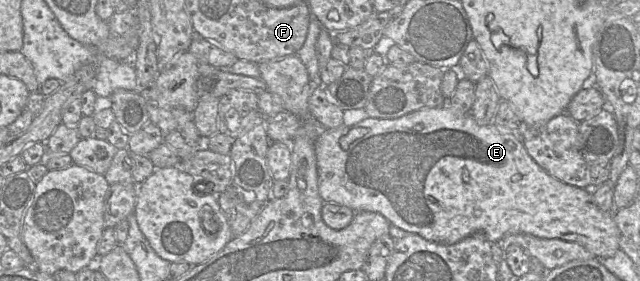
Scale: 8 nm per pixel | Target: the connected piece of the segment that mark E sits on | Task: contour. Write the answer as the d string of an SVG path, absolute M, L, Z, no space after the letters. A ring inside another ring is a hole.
M447 103L440 108L422 109L395 119L368 117L354 125L343 124L337 128L322 129L314 143L319 178L319 193L324 203L334 202L350 207L354 211L379 213L391 225L439 244L453 245L475 234L483 235L491 243L499 243L508 234L522 233L543 239L562 239L578 243L591 252L596 259L613 256L620 249L619 231L613 218L614 212L604 212L600 209L592 198L591 189L566 184L546 172L531 158L523 142L515 137L513 131L517 131L517 129L498 127L493 123L480 125L470 113L456 112ZM352 128L364 128L366 129L366 133L351 143L347 149L343 149L340 140Z

